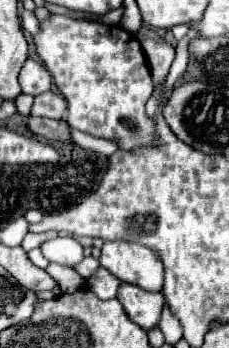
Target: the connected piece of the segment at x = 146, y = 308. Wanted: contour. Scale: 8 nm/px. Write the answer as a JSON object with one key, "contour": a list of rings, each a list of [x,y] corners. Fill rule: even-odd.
{"contour":[[[123,285],[117,291],[119,303],[125,307],[125,313],[131,321],[135,321],[139,327],[149,331],[159,323],[161,307],[163,307],[163,295],[161,293],[145,293],[143,289],[137,289],[137,285]]]}

